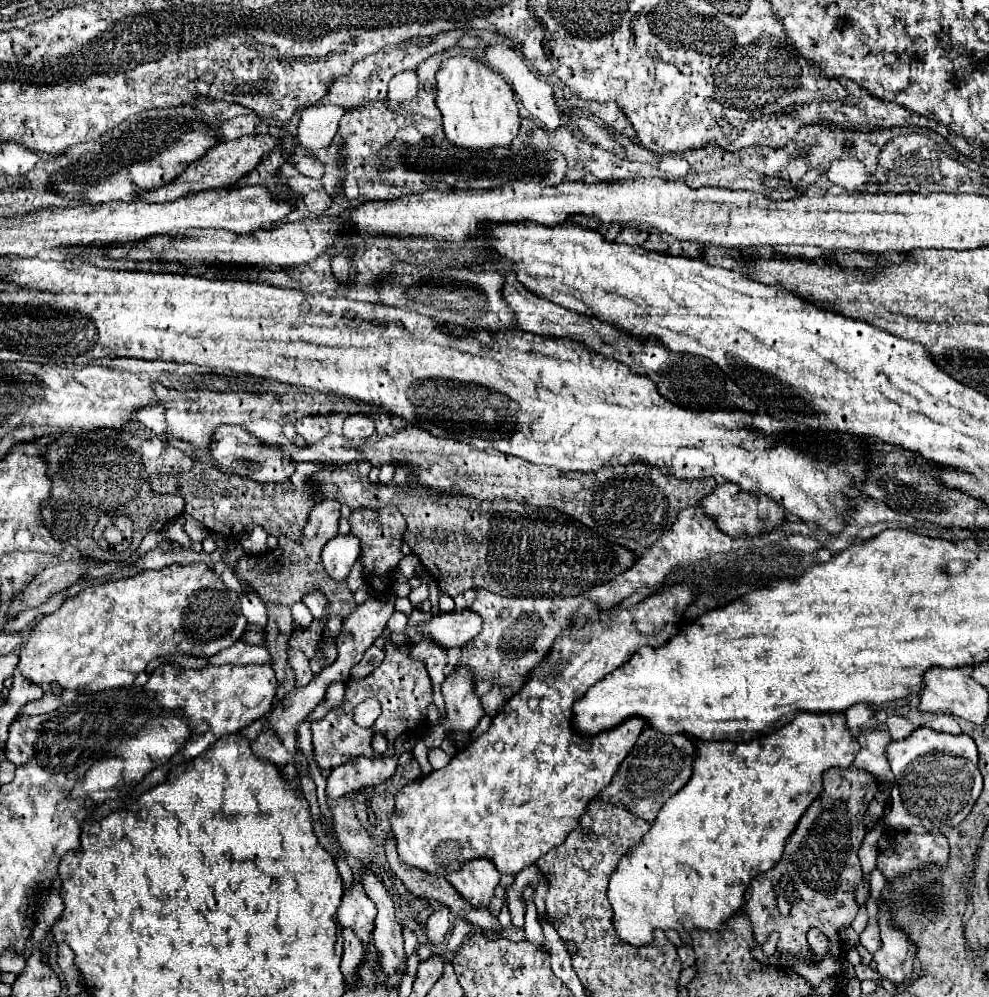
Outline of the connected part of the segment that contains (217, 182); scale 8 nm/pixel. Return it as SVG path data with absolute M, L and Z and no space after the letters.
M269 134L241 136L241 138L231 140L231 142L219 142L201 160L189 164L189 168L183 174L179 174L169 186L163 186L163 190L153 190L153 194L141 194L141 198L137 198L137 200L147 200L147 202L173 202L173 200L177 200L181 196L187 196L187 194L195 194L195 192L203 192L203 190L213 190L213 188L233 186L241 178L245 178L251 170L255 170L255 166L259 166L259 162L271 150L275 150L277 144L279 144L279 138L269 136Z

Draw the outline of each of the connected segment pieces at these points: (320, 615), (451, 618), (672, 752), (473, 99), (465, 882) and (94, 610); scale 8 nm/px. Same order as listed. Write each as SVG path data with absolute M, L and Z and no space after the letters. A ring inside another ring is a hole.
M315 590L311 594L305 594L303 596L303 604L309 608L309 612L313 614L313 620L323 620L327 614L325 614L325 606L327 606L327 598L323 592Z
M453 610L449 614L439 614L423 626L425 634L429 634L443 648L467 644L477 632L481 632L481 628L483 620L473 610Z
M647 726L641 732L637 744L627 754L627 758L621 762L611 784L605 786L597 798L601 802L629 810L637 818L641 820L645 818L645 822L653 822L659 808L687 784L693 770L693 760L695 760L695 746L687 736L683 734L669 736Z
M453 56L445 60L437 74L435 102L443 114L443 132L455 146L473 150L489 150L493 146L509 146L519 132L519 110L511 86L483 62L471 56Z
M475 858L473 862L465 862L459 872L447 874L447 880L471 906L489 906L499 878L501 874L489 858Z
M193 562L193 564L171 564L171 566L165 566L161 570L145 570L145 572L139 572L135 576L129 576L129 578L117 578L117 580L109 580L109 582L103 582L103 584L95 584L95 586L89 586L85 588L83 592L79 592L77 596L73 598L67 598L63 602L63 606L55 612L51 612L49 616L43 616L37 626L33 628L29 640L21 646L21 654L19 654L19 664L17 664L17 670L21 674L25 674L25 678L33 680L35 684L43 686L43 684L55 684L63 690L81 690L81 692L99 692L99 690L111 690L111 688L121 688L121 686L131 686L133 680L137 678L139 672L145 670L145 666L159 658L159 656L165 656L165 654L175 654L175 652L181 652L181 654L193 654L193 656L213 656L217 654L219 650L223 648L229 648L231 644L235 644L243 630L247 626L247 620L245 616L241 614L241 606L239 606L239 594L229 590L221 576L217 572L213 572L207 564L203 562ZM183 642L191 642L191 650L187 650L187 646Z

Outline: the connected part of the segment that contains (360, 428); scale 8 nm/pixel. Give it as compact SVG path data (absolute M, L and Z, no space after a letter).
M351 414L345 418L345 426L343 426L343 434L347 438L361 438L367 440L375 434L375 424L373 418L369 414Z

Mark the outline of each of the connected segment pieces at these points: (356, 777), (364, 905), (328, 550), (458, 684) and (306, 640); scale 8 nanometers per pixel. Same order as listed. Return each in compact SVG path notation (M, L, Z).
M383 756L383 758L353 758L335 770L327 778L327 798L341 798L349 792L379 786L381 782L389 780L395 774L397 756Z
M353 880L351 888L345 890L345 896L341 898L339 910L337 910L337 924L343 928L351 928L361 942L371 942L373 922L375 922L377 908L373 900L365 894L361 882Z
M337 534L325 544L321 558L333 580L345 580L359 558L359 538L355 534Z
M455 666L451 672L447 672L441 692L445 698L447 718L439 726L429 728L423 738L427 748L441 746L448 732L473 732L473 728L485 716L479 696L475 694L475 678L471 668Z
M313 622L309 628L301 630L301 632L293 632L289 646L291 648L299 648L307 654L307 658L313 658L319 640L323 638L323 624L325 622Z

